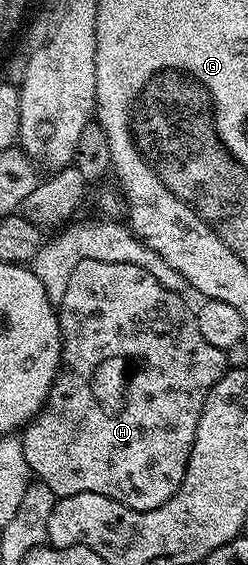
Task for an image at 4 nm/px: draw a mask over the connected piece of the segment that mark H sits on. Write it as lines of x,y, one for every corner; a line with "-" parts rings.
78,262
74,266
74,274
70,274
70,282
66,285
66,294
58,306
60,317
60,371
48,400
40,413
23,429
22,441
25,458
31,475
39,483
50,486
50,490
58,498
70,494
106,494
106,498
114,498
114,502
122,502
139,512
154,510
162,506
178,490
182,478
186,474
186,466
190,458
190,450
194,446
194,438
198,430
200,415
204,409
210,390
219,382
229,369
225,352
218,346
210,346
202,333
198,331
195,311
184,301
185,297
178,292
166,290
154,274
142,270
142,266
130,266
126,262

